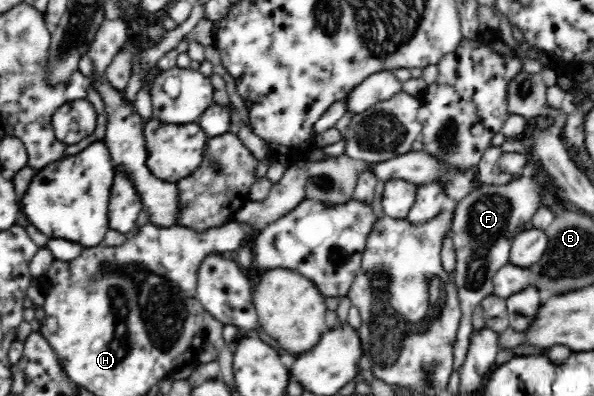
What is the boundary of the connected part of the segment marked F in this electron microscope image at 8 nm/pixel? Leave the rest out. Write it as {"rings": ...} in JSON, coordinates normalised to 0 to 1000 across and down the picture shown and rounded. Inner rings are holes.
{"rings":[[[892,434],[852,465],[815,465],[768,513],[761,538],[758,591],[768,631],[764,715],[769,725],[776,801],[763,871],[764,932],[774,934],[783,917],[791,841],[798,833],[793,808],[798,778],[816,750],[830,742],[832,692],[847,669],[859,664],[857,639],[864,604],[882,578],[889,578],[886,563],[909,525],[906,467],[909,449],[902,449]]]}

